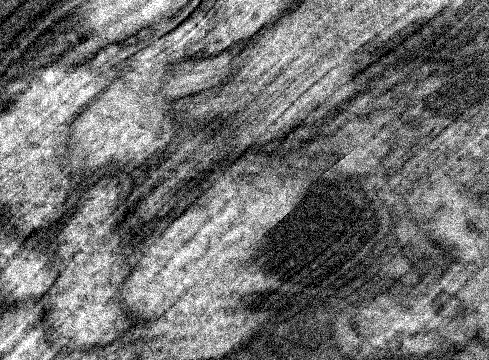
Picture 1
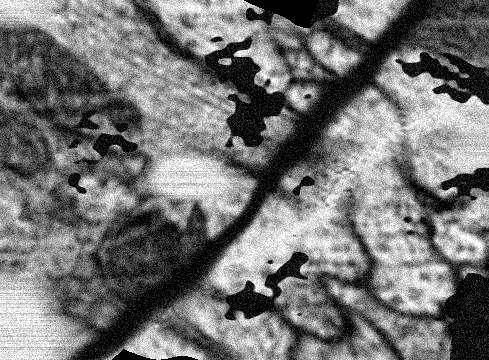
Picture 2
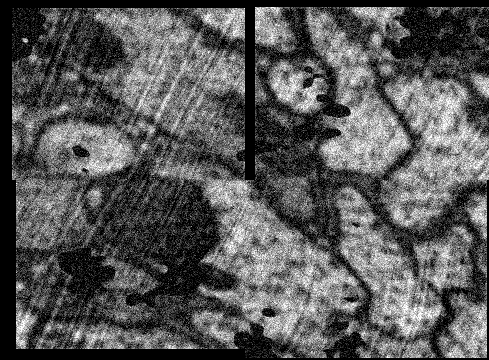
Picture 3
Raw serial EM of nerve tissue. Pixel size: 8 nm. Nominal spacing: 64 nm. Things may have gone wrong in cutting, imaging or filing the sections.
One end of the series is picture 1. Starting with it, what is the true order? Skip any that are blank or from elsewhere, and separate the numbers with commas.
1, 2, 3

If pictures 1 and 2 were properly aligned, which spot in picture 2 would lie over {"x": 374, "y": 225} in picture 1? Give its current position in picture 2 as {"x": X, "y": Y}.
{"x": 112, "y": 262}

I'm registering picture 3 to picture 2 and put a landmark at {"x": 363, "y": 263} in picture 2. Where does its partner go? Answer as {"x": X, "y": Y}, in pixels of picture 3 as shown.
{"x": 374, "y": 303}

